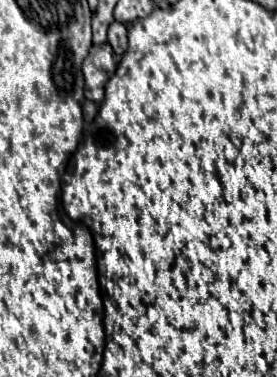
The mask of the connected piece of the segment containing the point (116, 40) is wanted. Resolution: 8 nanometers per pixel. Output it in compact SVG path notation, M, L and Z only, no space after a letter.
M111 23L109 27L109 41L107 41L117 55L123 55L127 49L127 27L123 23Z

